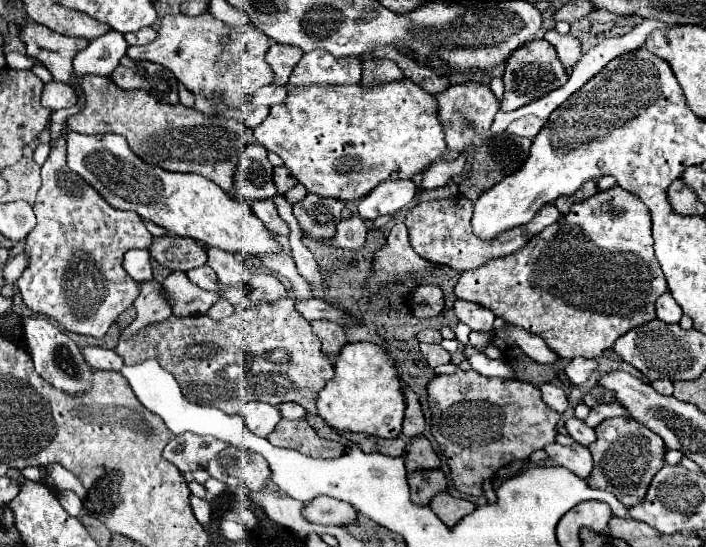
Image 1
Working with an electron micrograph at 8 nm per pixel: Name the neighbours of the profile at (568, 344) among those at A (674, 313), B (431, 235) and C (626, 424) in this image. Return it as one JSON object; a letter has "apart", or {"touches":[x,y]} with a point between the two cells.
{"A":{"touches":[656,301]},"B":{"touches":[515,250]},"C":"apart"}

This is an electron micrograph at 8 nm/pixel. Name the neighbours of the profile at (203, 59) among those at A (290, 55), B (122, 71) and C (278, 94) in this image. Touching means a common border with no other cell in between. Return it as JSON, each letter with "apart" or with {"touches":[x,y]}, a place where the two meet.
{"A":{"touches":[268,63]},"B":{"touches":[156,62]},"C":{"touches":[258,89]}}

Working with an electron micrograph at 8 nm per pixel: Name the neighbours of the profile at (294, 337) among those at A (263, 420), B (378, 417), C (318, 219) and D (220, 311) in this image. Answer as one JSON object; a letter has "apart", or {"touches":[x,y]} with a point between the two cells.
{"A":{"touches":[256,401]},"B":{"touches":[327,382]},"C":"apart","D":{"touches":[218,319]}}

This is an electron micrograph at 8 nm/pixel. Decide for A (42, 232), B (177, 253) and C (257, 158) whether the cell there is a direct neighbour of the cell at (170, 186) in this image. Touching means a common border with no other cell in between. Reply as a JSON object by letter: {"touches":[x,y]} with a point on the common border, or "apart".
{"A":{"touches":[95,188]},"B":{"touches":[187,236]},"C":{"touches":[243,201]}}

